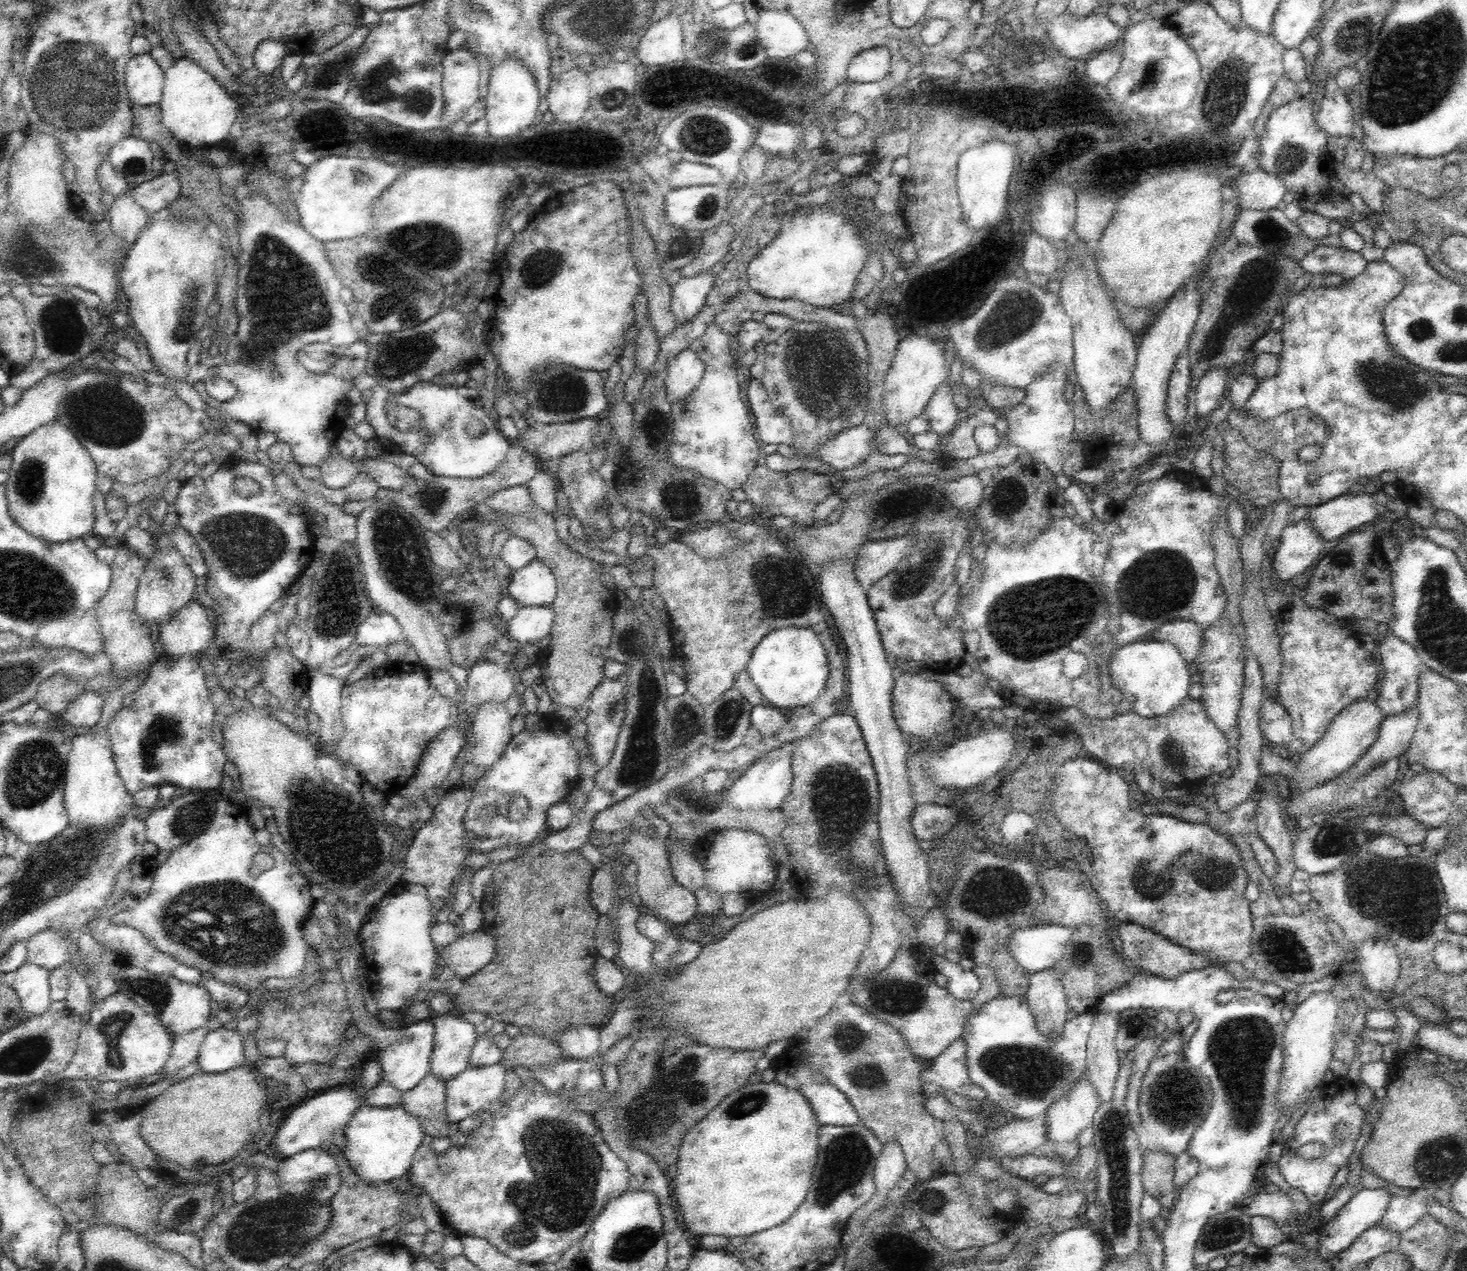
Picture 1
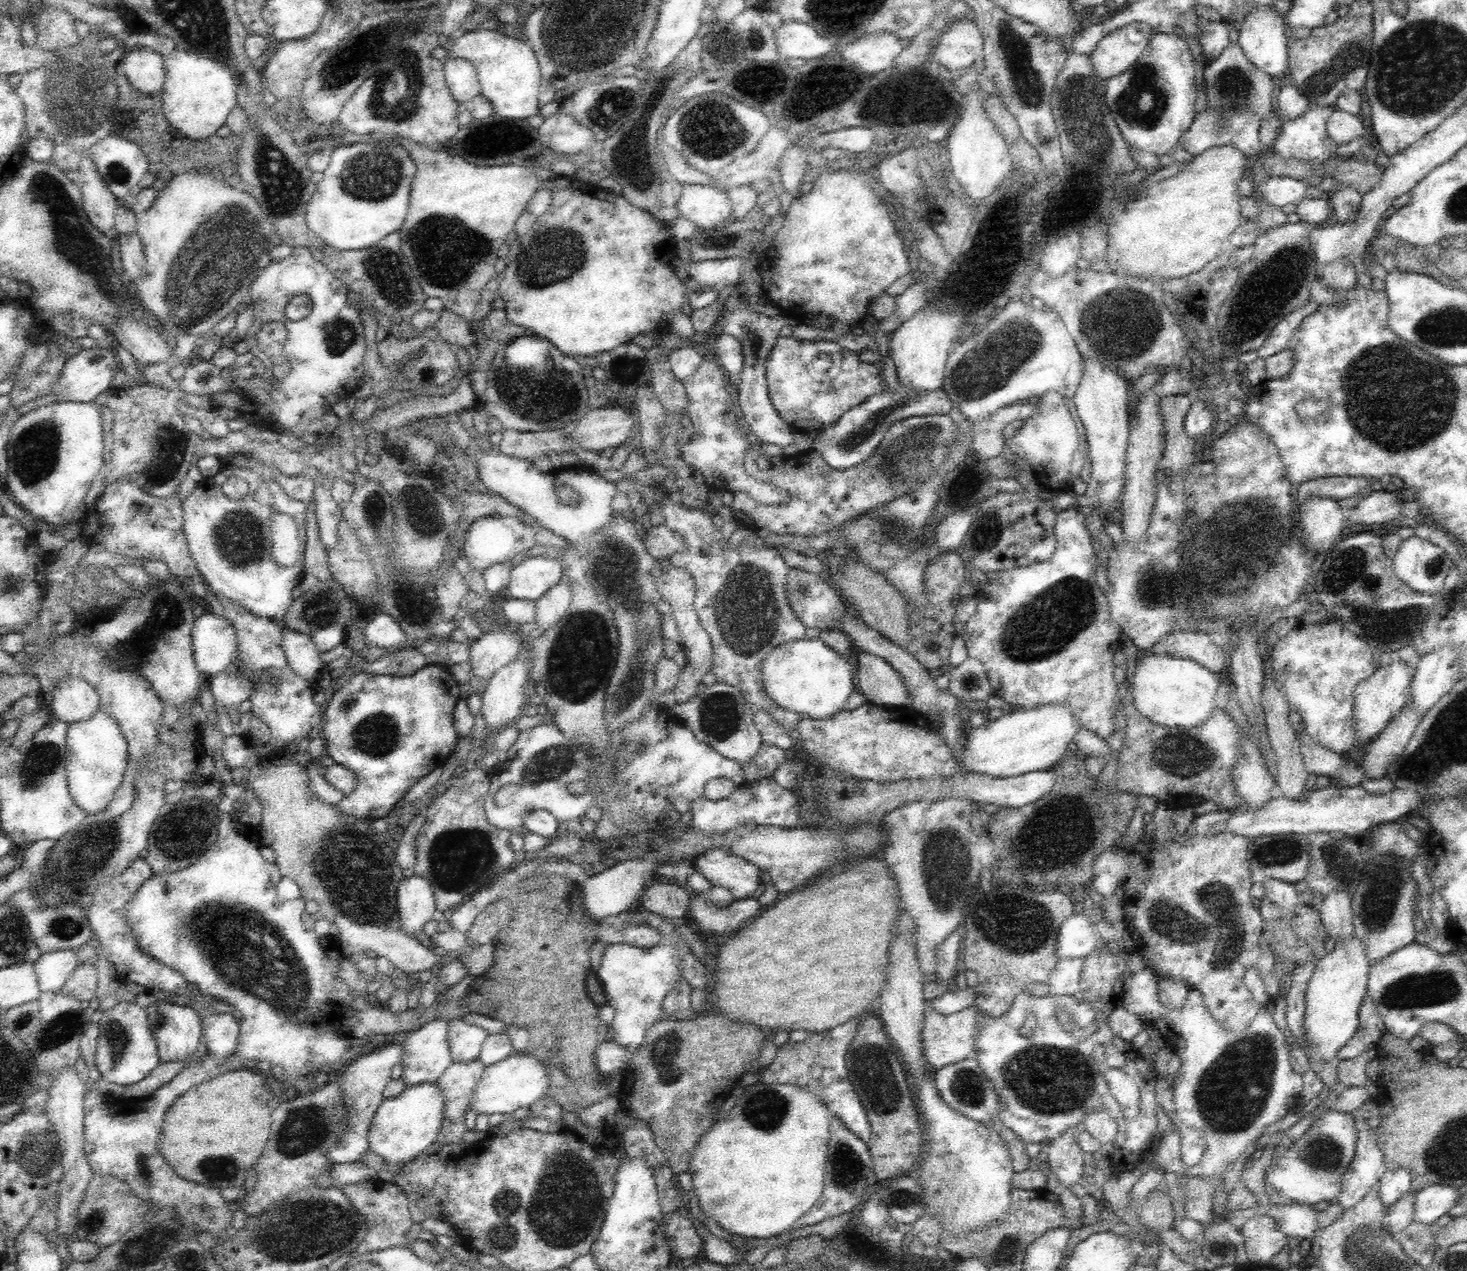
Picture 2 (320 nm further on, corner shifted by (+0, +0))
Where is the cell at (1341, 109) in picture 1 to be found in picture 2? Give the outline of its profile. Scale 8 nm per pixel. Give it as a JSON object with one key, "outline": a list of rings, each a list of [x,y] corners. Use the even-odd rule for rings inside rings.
{"outline":[[[1333,110],[1327,121],[1327,134],[1335,148],[1347,145],[1365,134],[1360,118],[1342,110]]]}

